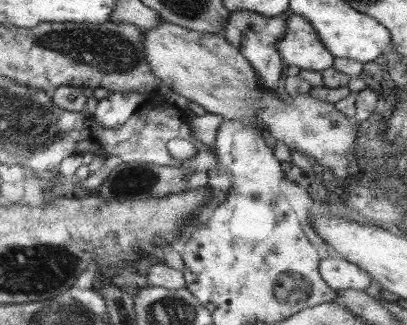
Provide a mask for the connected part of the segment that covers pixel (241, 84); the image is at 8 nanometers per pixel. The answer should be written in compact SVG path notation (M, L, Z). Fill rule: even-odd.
M161 21L160 25L157 25L152 29L144 29L142 32L142 45L145 49L146 61L149 63L152 73L157 76L157 78L161 79L163 88L173 90L177 94L185 96L185 98L190 100L190 102L194 102L195 104L202 106L207 112L211 112L211 114L219 114L219 116L222 116L224 119L251 121L256 125L261 125L264 130L269 130L269 132L271 132L270 134L272 136L272 140L285 143L290 150L295 149L296 151L301 151L303 156L311 156L311 158L314 158L316 162L319 162L327 168L328 177L338 177L343 179L346 176L345 172L349 172L349 168L351 168L351 166L358 164L358 159L355 159L353 154L355 154L354 146L358 138L357 127L359 126L359 122L353 118L345 116L342 112L339 112L335 108L334 104L325 102L324 100L319 100L318 98L313 98L308 93L290 96L285 95L282 92L273 94L270 90L262 88L262 86L260 86L260 80L258 80L258 76L256 75L256 70L250 65L250 62L239 52L239 50L237 50L237 48L235 48L230 42L227 42L227 39L223 36L223 34L217 35L209 34L208 32L197 32L196 30L189 30L170 22Z

